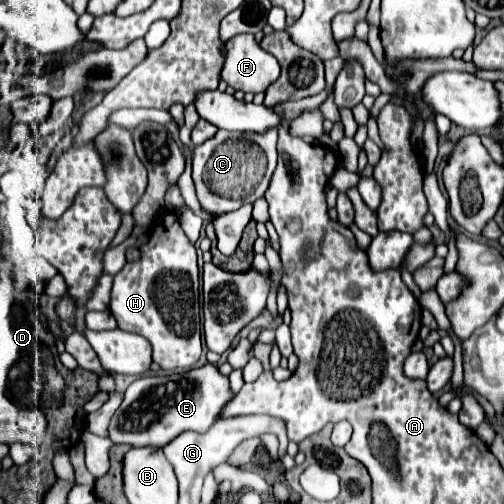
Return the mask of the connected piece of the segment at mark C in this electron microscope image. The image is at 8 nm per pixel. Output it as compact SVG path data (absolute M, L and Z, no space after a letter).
M277 129L264 135L218 131L206 143L196 145L192 151L192 179L200 207L208 213L230 213L263 197L277 165L277 140Z

